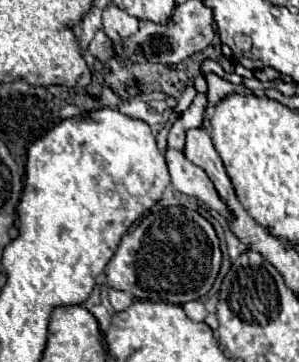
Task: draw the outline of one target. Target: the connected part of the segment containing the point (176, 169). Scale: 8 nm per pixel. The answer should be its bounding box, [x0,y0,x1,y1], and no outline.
[165,150,233,224]

